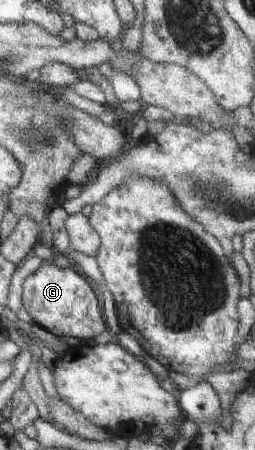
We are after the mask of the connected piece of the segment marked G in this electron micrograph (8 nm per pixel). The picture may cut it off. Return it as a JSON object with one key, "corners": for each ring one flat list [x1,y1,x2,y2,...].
{"corners":[[52,264,41,265,23,280,23,304,35,323,55,336,86,339,109,330,104,321,101,303,95,290,81,274,70,268]]}

